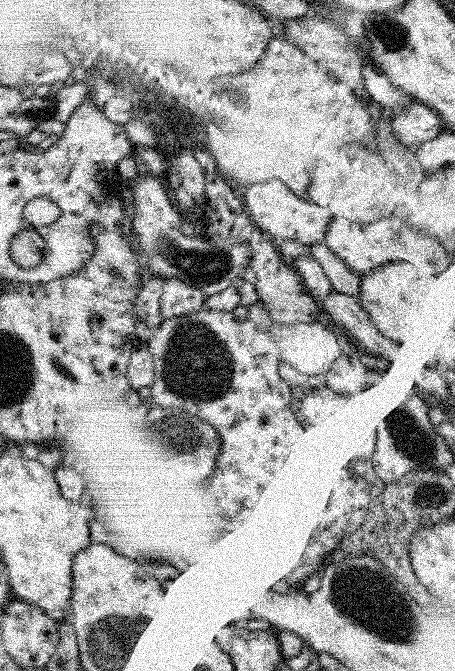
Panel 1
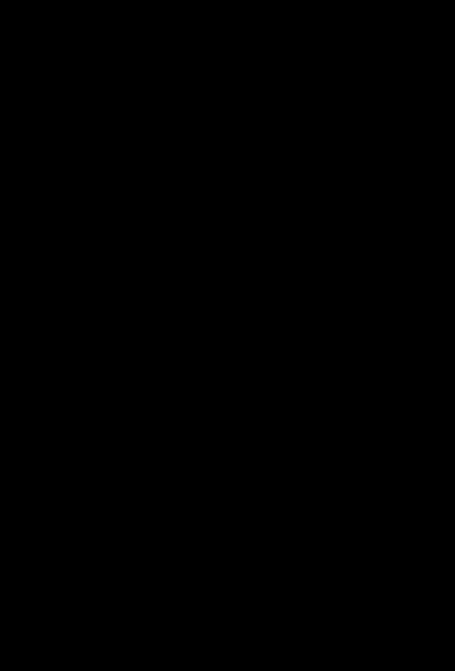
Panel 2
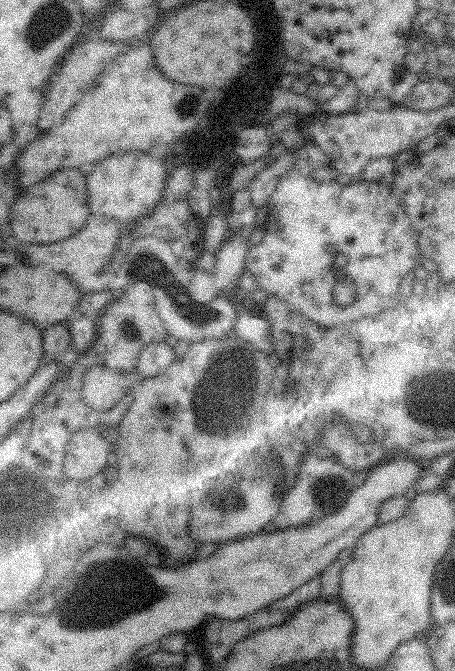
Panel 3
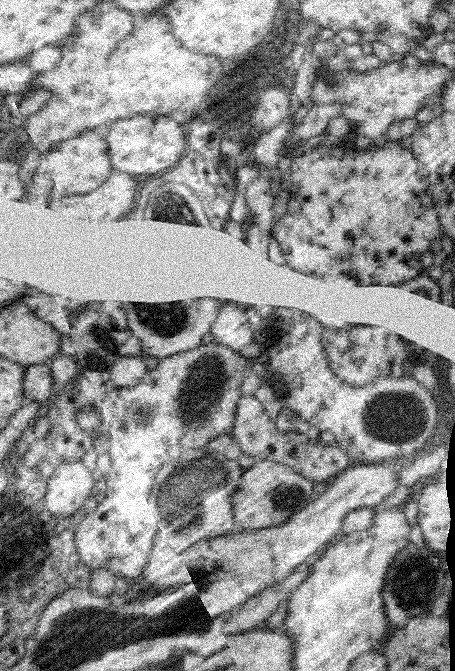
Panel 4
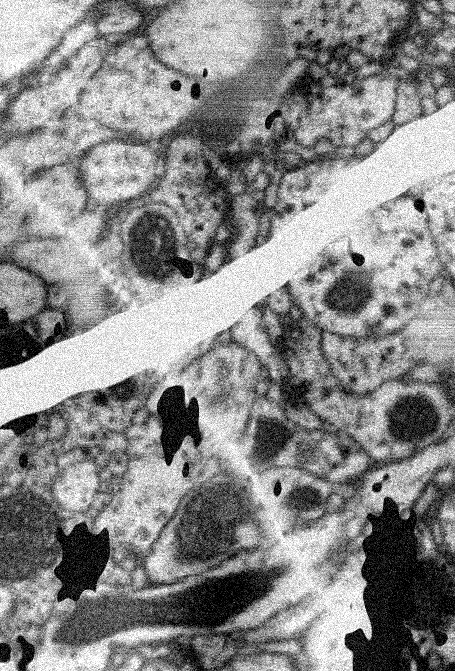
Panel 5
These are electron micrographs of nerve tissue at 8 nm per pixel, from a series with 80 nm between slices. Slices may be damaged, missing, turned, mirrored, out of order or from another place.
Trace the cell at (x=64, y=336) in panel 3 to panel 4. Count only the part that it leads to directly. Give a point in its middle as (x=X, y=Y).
(x=38, y=390)

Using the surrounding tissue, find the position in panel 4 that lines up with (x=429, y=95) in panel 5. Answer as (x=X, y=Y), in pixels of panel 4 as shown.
(x=450, y=92)

